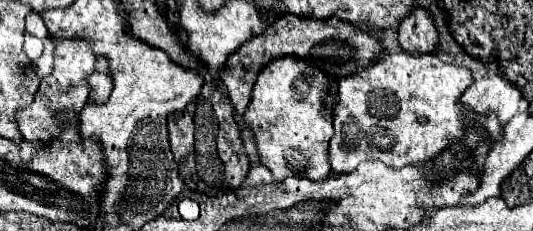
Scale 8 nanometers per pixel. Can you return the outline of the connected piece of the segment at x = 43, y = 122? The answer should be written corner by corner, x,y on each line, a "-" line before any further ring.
58,40
56,50
54,50
54,72
46,78
42,78
40,88
34,96
34,102
30,108
24,108
22,112
16,112
16,120
20,124
20,132
26,136
28,142
32,144
44,144
50,140
56,140
58,134
64,130
66,122
60,120
62,112
72,110
72,114
80,112
88,100
90,88
86,84
86,78
94,72
96,58
82,44
82,40

